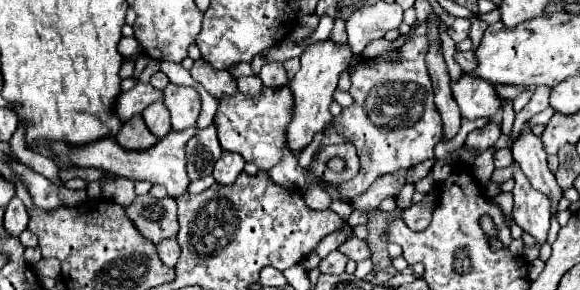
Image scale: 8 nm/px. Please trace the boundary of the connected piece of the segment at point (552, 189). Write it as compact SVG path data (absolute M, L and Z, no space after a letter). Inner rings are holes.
M527 126L519 134L519 138L513 142L511 150L513 150L513 158L519 162L521 172L529 178L529 182L537 190L545 192L551 198L551 202L553 202L553 214L555 214L557 202L561 200L563 190L557 186L555 176L547 168L547 154L545 154L541 138L533 134L531 126Z

